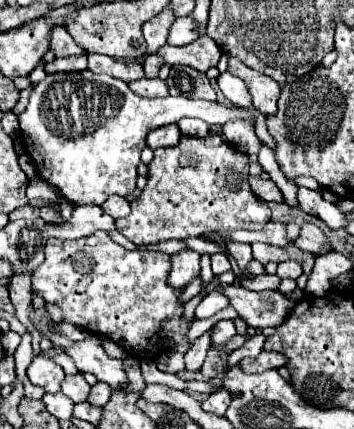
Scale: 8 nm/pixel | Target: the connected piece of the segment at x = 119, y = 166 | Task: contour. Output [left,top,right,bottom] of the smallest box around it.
[19,70,259,204]

